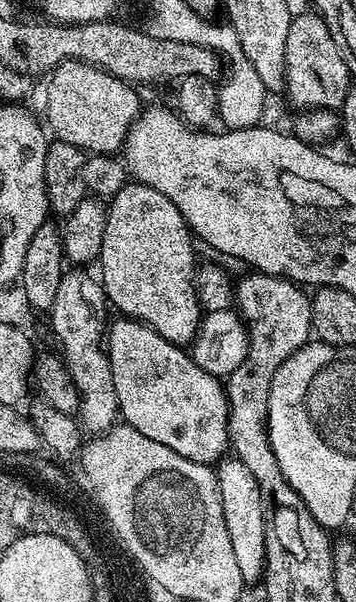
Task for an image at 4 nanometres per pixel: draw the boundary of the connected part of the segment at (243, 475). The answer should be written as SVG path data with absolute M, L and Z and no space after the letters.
M233 456L223 457L217 463L216 471L233 555L236 556L240 576L246 584L252 584L266 573L266 503L262 500L260 484L256 484L256 476L252 476L248 464Z

